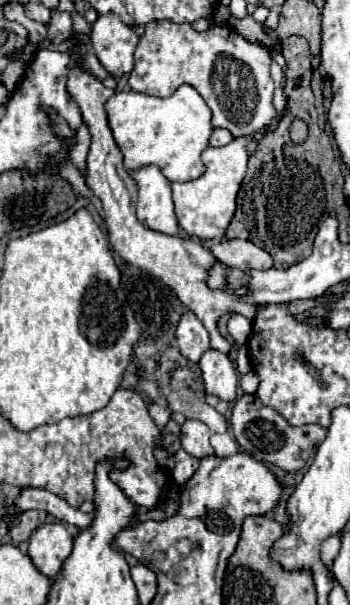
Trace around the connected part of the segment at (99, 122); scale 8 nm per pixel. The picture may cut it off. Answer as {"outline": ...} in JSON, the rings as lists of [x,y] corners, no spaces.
{"outline":[[[72,32],[72,38],[76,44],[72,46],[72,52],[70,52],[72,66],[68,66],[66,90],[74,98],[74,102],[78,104],[82,120],[90,132],[90,138],[92,138],[90,152],[86,158],[86,176],[84,178],[86,178],[86,186],[102,200],[104,222],[108,228],[108,240],[110,240],[114,252],[122,260],[154,274],[164,284],[168,284],[178,294],[178,298],[204,322],[204,326],[208,328],[211,348],[228,354],[234,346],[219,333],[217,329],[218,318],[222,314],[228,314],[228,312],[238,312],[238,314],[252,320],[260,306],[248,304],[242,300],[242,296],[246,294],[244,288],[238,288],[238,290],[210,290],[210,288],[206,288],[206,272],[214,264],[216,258],[202,244],[196,244],[196,242],[180,238],[180,236],[170,236],[170,234],[150,230],[136,218],[138,188],[134,184],[134,178],[130,176],[130,172],[122,164],[122,152],[120,152],[120,148],[112,136],[112,130],[110,130],[108,118],[106,118],[106,110],[104,110],[106,100],[115,93],[115,90],[106,88],[102,84],[102,80],[98,80],[92,72],[88,72],[84,68],[82,56],[90,50],[90,44],[80,42],[74,32]]]}

